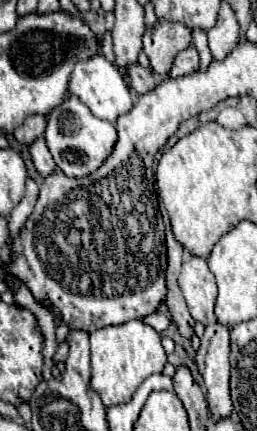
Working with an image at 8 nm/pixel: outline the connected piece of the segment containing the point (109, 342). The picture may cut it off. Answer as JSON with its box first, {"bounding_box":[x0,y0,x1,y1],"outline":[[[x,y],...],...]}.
{"bounding_box":[90,320,166,406],"outline":[[[128,320],[120,326],[98,328],[90,334],[92,378],[90,386],[102,396],[104,406],[124,404],[132,398],[140,382],[150,374],[160,374],[166,364],[166,352],[160,344],[160,334],[142,320]]]}

